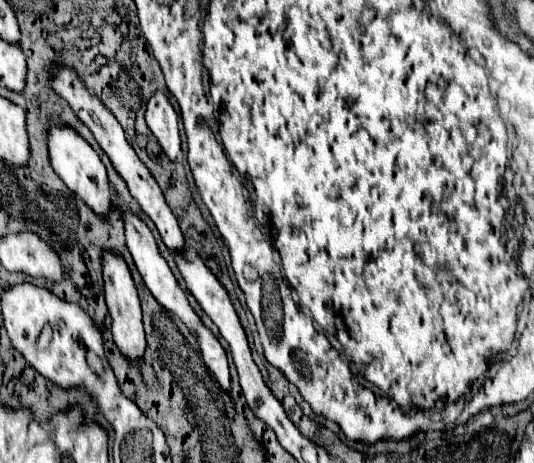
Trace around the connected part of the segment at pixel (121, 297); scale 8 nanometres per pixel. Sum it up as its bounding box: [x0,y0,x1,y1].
[101,250,147,362]

